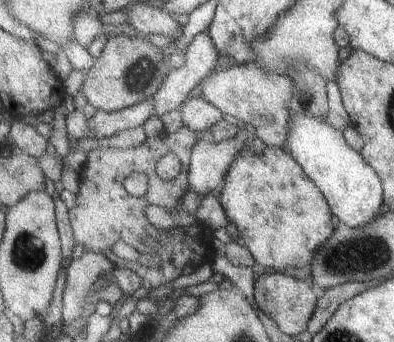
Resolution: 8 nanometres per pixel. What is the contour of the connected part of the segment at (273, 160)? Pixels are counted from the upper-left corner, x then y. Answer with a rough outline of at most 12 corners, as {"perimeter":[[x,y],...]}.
{"perimeter":[[283,147],[238,155],[219,195],[254,260],[311,265],[337,219]]}

